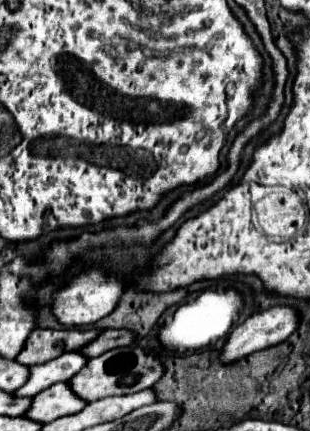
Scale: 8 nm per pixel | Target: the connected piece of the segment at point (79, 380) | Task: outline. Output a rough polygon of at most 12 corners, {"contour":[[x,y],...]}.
{"contour":[[118,347],[90,359],[68,381],[92,403],[150,389],[160,357]]}

